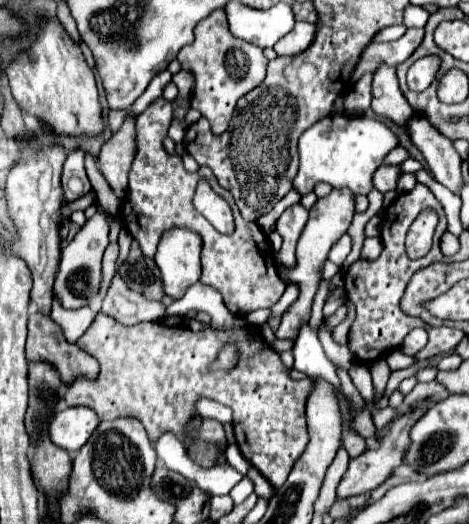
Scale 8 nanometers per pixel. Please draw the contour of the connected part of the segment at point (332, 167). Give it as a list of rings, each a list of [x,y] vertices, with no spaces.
[[[332,114],[310,126],[298,140],[300,168],[292,182],[300,196],[314,190],[318,182],[326,182],[332,188],[348,188],[354,194],[368,194],[372,190],[372,174],[382,164],[382,158],[398,146],[392,130],[374,118],[346,118]]]

